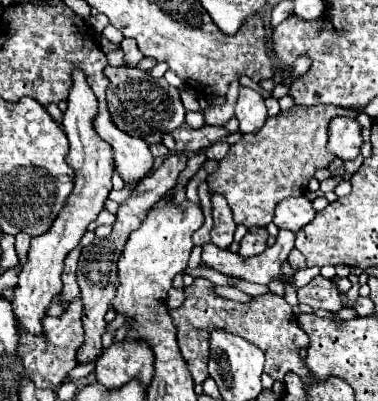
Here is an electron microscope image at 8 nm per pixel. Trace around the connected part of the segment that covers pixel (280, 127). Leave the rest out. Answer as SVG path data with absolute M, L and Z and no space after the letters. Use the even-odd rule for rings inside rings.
M292 106L286 112L280 112L276 118L268 118L264 128L252 134L244 134L240 142L236 142L230 152L226 154L226 158L220 160L220 168L214 174L214 178L210 176L208 186L214 192L224 194L224 198L228 200L228 206L234 212L234 222L236 224L244 224L246 228L250 226L266 226L272 216L274 216L274 208L278 202L282 202L284 198L290 196L302 196L306 192L308 180L314 176L314 172L318 168L326 168L332 160L334 154L328 152L326 142L328 142L328 124L334 116L358 116L358 110L350 110L350 108L342 108L342 106Z

